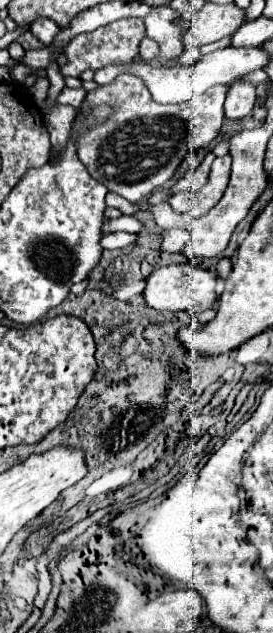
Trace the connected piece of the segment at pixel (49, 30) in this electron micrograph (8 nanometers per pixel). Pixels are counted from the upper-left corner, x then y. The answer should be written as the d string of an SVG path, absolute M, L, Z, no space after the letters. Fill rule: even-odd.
M37 18L33 24L31 24L31 32L35 34L35 38L39 38L43 44L51 44L55 34L59 32L59 26L51 20L51 18Z

